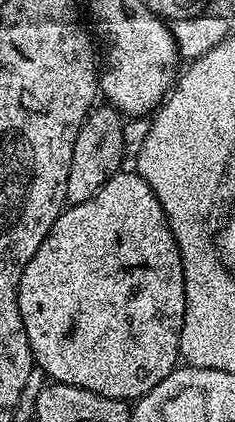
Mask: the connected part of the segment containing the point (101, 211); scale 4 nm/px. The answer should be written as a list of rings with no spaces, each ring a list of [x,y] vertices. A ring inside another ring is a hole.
[[[125,169],[112,175],[99,189],[99,193],[91,197],[91,201],[66,206],[55,221],[53,230],[43,241],[43,245],[35,249],[35,257],[27,261],[27,269],[23,269],[23,277],[19,281],[17,300],[27,333],[27,341],[33,350],[33,362],[40,370],[42,367],[50,375],[48,378],[52,382],[75,385],[79,389],[87,389],[103,397],[136,401],[143,398],[151,389],[155,389],[155,385],[159,385],[159,381],[167,378],[178,366],[181,353],[181,330],[185,320],[185,278],[177,241],[173,238],[173,231],[169,227],[169,220],[165,217],[161,202],[155,197],[155,193],[149,188],[143,176],[132,170],[129,171]]]

